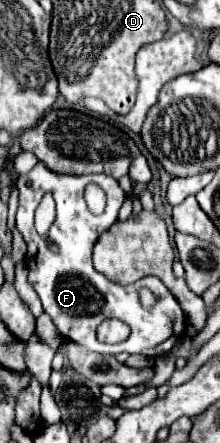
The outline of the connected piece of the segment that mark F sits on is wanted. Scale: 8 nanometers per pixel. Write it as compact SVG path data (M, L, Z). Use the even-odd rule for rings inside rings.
M38 162L28 174L18 178L20 190L20 206L18 206L18 230L28 244L26 264L28 264L28 282L38 292L44 312L52 318L60 336L102 354L144 354L148 358L158 358L170 354L170 350L178 344L186 330L186 316L178 304L178 300L170 294L170 290L156 276L146 276L134 284L116 284L106 276L94 270L92 266L92 246L98 236L110 228L118 220L118 210L126 198L126 192L120 188L118 180L108 174L88 174L88 176L70 176L48 170L42 162ZM32 182L32 186L28 186ZM88 182L96 182L106 192L106 210L100 216L94 216L86 202L82 188ZM52 192L56 202L56 220L48 230L48 238L58 244L58 254L52 254L46 246L46 240L34 230L34 210L38 208L42 196ZM146 286L158 296L158 304L152 310L144 310L138 300L138 288ZM106 318L124 320L132 334L122 344L100 346L96 340L96 328Z

